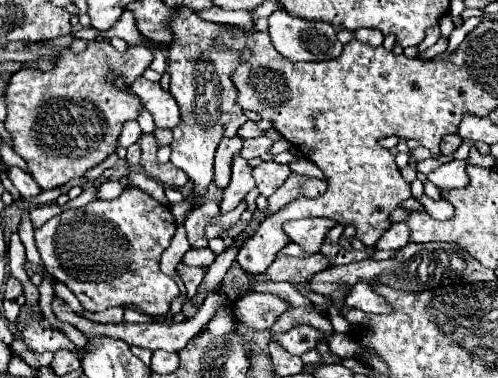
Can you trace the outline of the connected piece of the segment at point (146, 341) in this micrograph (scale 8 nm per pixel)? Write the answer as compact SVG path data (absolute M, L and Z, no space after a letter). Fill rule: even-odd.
M209 293L203 301L203 305L199 307L199 311L187 319L187 321L181 321L181 323L173 323L173 325L163 325L163 323L155 323L155 321L149 321L149 323L109 323L109 325L99 325L99 323L93 323L84 317L78 316L74 313L64 301L58 297L54 297L52 303L52 310L56 317L66 323L69 323L76 327L81 333L87 337L99 337L99 335L107 335L107 337L113 337L113 339L123 339L127 345L137 345L137 347L145 347L145 349L151 349L151 351L157 351L157 349L165 349L165 351L181 351L211 319L213 319L213 313L223 305L227 303L229 297L223 295L223 293Z

